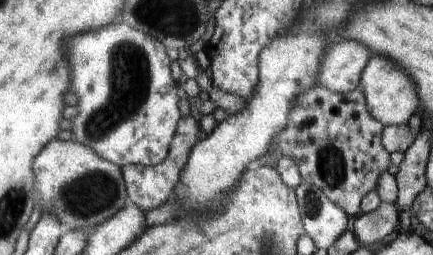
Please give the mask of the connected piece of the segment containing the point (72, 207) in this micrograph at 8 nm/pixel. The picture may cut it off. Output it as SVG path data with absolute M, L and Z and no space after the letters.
M53 140L42 149L42 154L38 153L38 162L33 163L34 186L38 186L42 209L58 216L62 234L94 229L124 207L128 191L121 167L100 158L80 142Z

